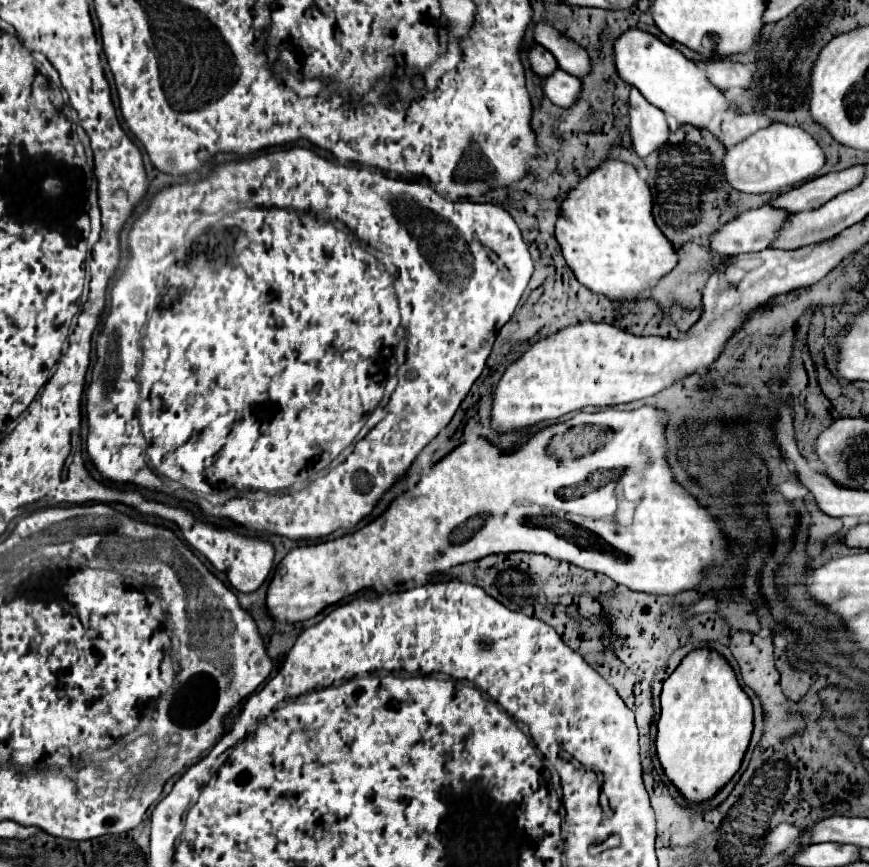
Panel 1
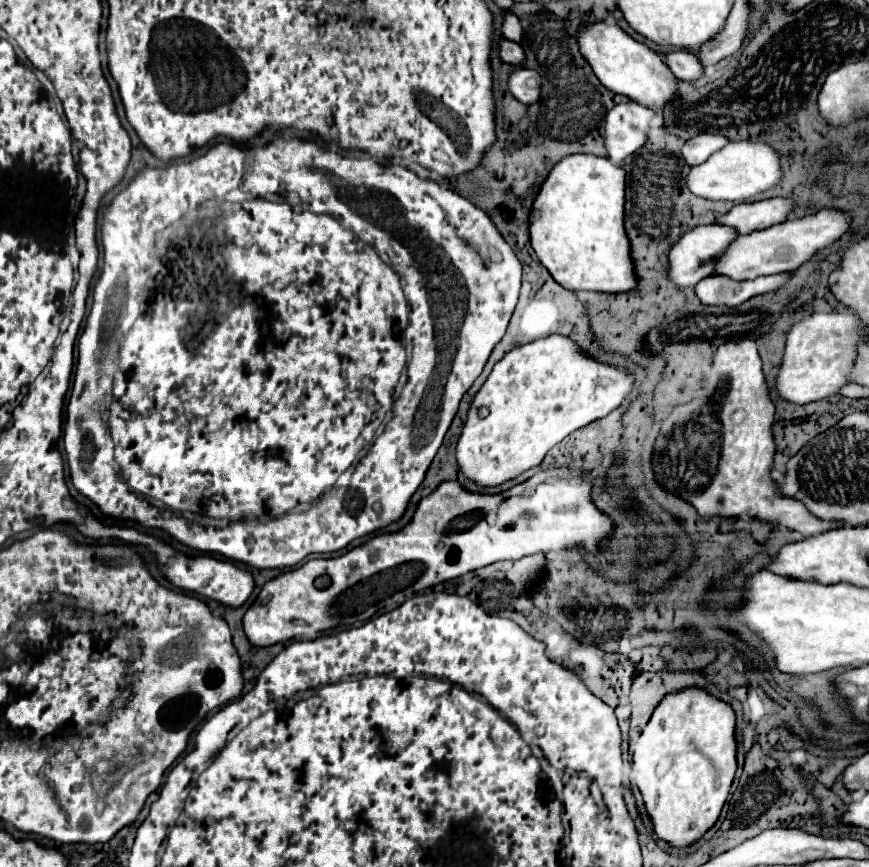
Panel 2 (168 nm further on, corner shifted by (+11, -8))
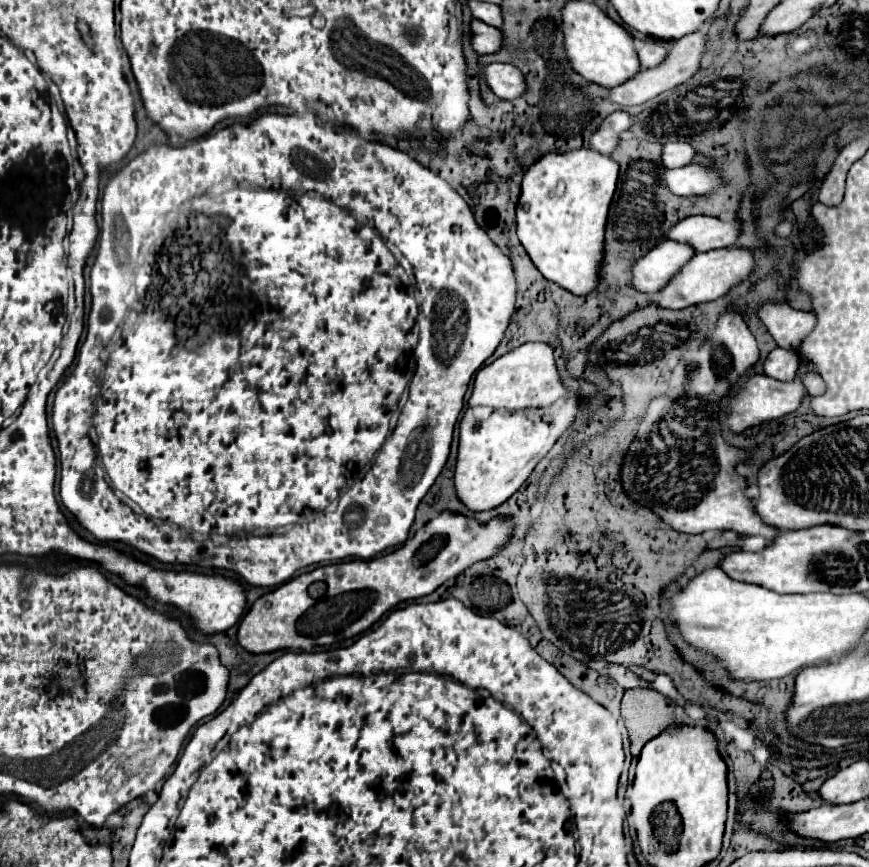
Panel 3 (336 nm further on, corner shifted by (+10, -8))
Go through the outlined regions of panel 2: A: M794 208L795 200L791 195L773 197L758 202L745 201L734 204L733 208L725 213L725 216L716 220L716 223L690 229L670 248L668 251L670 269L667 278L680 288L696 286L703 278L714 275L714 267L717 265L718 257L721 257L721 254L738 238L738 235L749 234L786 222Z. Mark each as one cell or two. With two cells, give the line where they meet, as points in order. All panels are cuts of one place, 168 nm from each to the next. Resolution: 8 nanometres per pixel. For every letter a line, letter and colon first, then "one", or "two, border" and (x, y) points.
A: two, border (715, 223), (731, 226), (738, 234)

